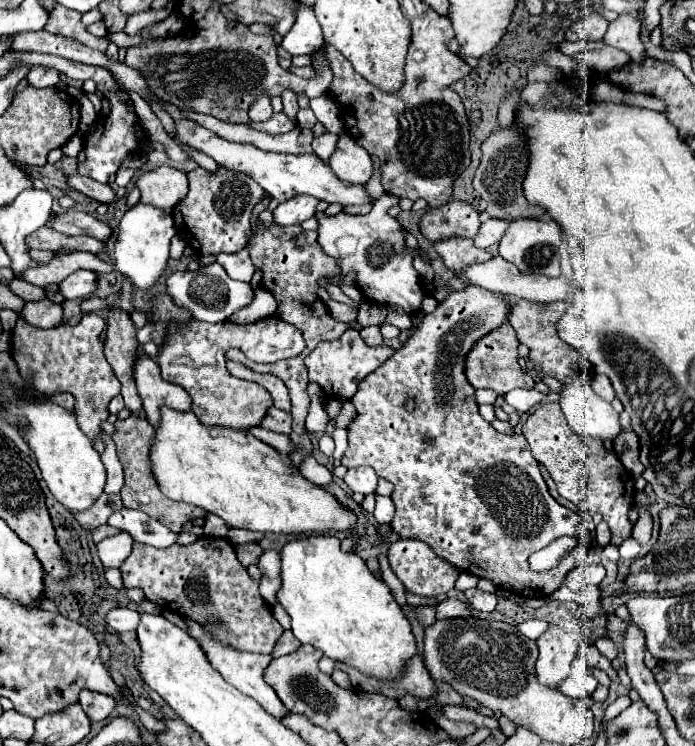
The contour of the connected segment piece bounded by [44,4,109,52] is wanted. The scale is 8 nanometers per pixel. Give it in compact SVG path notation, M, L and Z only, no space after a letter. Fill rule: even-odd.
M54 4L44 30L52 32L52 34L66 36L66 38L72 38L72 40L78 40L84 46L90 46L92 49L105 52L109 42L104 37L92 36L80 18L82 16L78 12L72 12L72 10L68 10L60 4Z

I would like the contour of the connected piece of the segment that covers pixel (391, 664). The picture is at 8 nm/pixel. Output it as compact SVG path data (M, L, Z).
M312 534L312 536L306 536L302 540L294 540L294 542L288 542L282 552L280 552L280 558L282 558L282 588L278 592L278 600L280 604L284 606L284 610L290 614L292 618L292 632L294 636L302 642L302 644L310 644L318 650L324 652L324 656L336 660L336 662L344 662L352 668L356 668L358 672L370 676L370 678L376 678L376 680L396 680L404 674L404 668L406 668L406 662L418 654L418 648L416 648L416 640L414 640L414 634L412 634L412 626L410 626L410 620L406 618L406 614L402 612L402 608L398 606L398 602L394 600L390 588L386 586L384 580L378 580L374 578L374 574L366 568L366 562L356 556L354 552L342 552L340 550L340 540L334 538L334 536L322 536L322 534Z

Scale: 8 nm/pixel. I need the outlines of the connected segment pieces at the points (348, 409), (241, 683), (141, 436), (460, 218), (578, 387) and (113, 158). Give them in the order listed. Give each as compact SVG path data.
M346 400L346 402L342 404L342 410L340 410L338 418L336 418L336 426L348 428L348 424L350 424L354 418L356 418L356 408L354 408L354 404L352 404L350 400Z
M186 620L186 622L188 622L188 626L190 626L192 636L196 636L196 638L200 640L200 644L202 644L202 648L204 648L204 652L206 652L206 658L208 658L208 662L212 664L212 668L218 670L218 672L222 674L222 678L224 678L228 684L232 684L234 688L238 688L242 694L252 696L256 702L260 702L260 706L262 706L268 714L272 714L272 716L276 716L276 718L284 718L284 716L290 712L288 708L284 708L284 704L282 704L282 700L276 696L274 688L272 688L270 684L266 684L266 680L264 680L264 670L268 668L272 656L238 652L238 650L234 650L234 648L230 648L230 646L224 646L224 644L218 644L216 640L212 640L212 638L204 632L204 628L202 628L200 624L196 624L196 622L192 622L192 620Z
M130 414L126 420L116 420L116 432L112 436L112 440L116 442L118 448L118 458L122 462L124 468L124 488L120 492L122 502L126 508L132 510L142 510L144 514L152 516L154 520L158 520L160 524L164 524L166 528L170 528L172 532L180 532L182 526L186 522L190 522L192 518L204 518L206 512L202 508L196 506L188 506L188 504L180 504L176 500L168 500L160 488L156 488L156 480L152 480L152 462L150 462L150 446L152 446L152 436L154 428L150 426L150 422L144 416L134 416Z
M446 202L424 214L420 222L420 232L430 240L446 238L474 238L480 228L478 212L468 202Z
M508 296L508 300L512 304L508 322L514 326L518 340L530 348L528 358L534 364L538 364L542 372L546 372L548 376L562 382L560 406L568 420L568 426L578 434L590 434L590 436L596 436L602 440L606 440L606 438L614 440L620 432L618 414L614 412L610 402L602 400L600 396L596 396L592 392L592 386L590 386L592 376L594 376L592 364L588 360L584 360L572 346L568 346L564 340L560 340L560 336L556 332L556 322L564 314L566 302L538 304L538 302L530 302L530 300L516 300L512 296Z
M116 96L116 100L110 100L110 104L112 104L110 114L100 118L96 130L86 136L86 144L84 144L86 162L80 164L80 168L78 168L80 174L90 176L90 178L94 178L96 182L102 182L102 184L108 184L108 178L112 174L116 174L116 170L120 168L120 162L124 160L124 156L128 152L138 150L140 138L144 136L144 128L140 124L138 116L134 114L134 108L126 106L122 96Z

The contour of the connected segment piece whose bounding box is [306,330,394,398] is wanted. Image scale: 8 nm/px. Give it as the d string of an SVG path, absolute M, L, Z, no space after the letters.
M346 330L340 336L340 340L320 342L306 356L306 368L308 368L310 380L318 382L328 398L352 398L358 390L358 384L394 354L394 348L390 346L368 348L368 344L364 344L358 334L360 334L358 330Z

